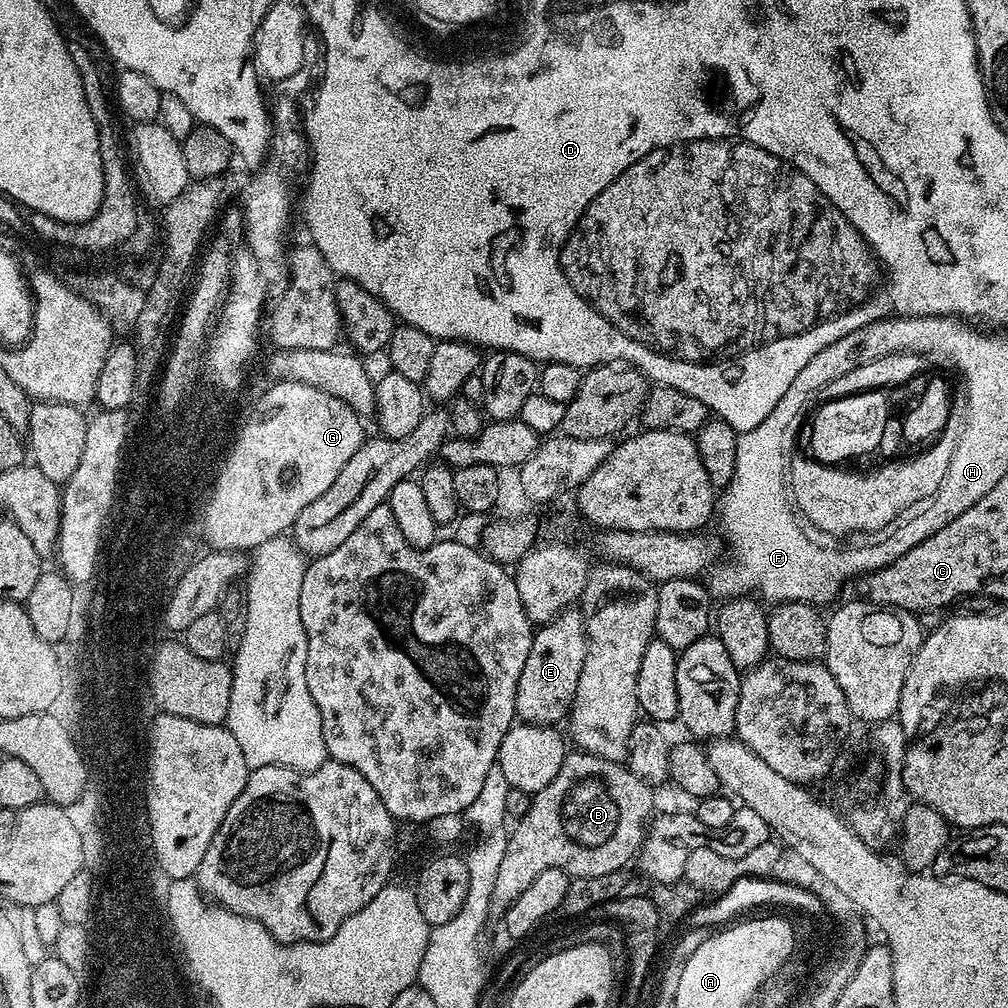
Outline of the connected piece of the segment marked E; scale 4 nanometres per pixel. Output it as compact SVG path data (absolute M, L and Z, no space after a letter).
M573 606L559 612L548 624L541 624L532 633L530 654L522 666L516 691L516 720L525 724L556 726L572 711L572 699L578 690L578 674L586 656L588 639L584 633L584 615Z

